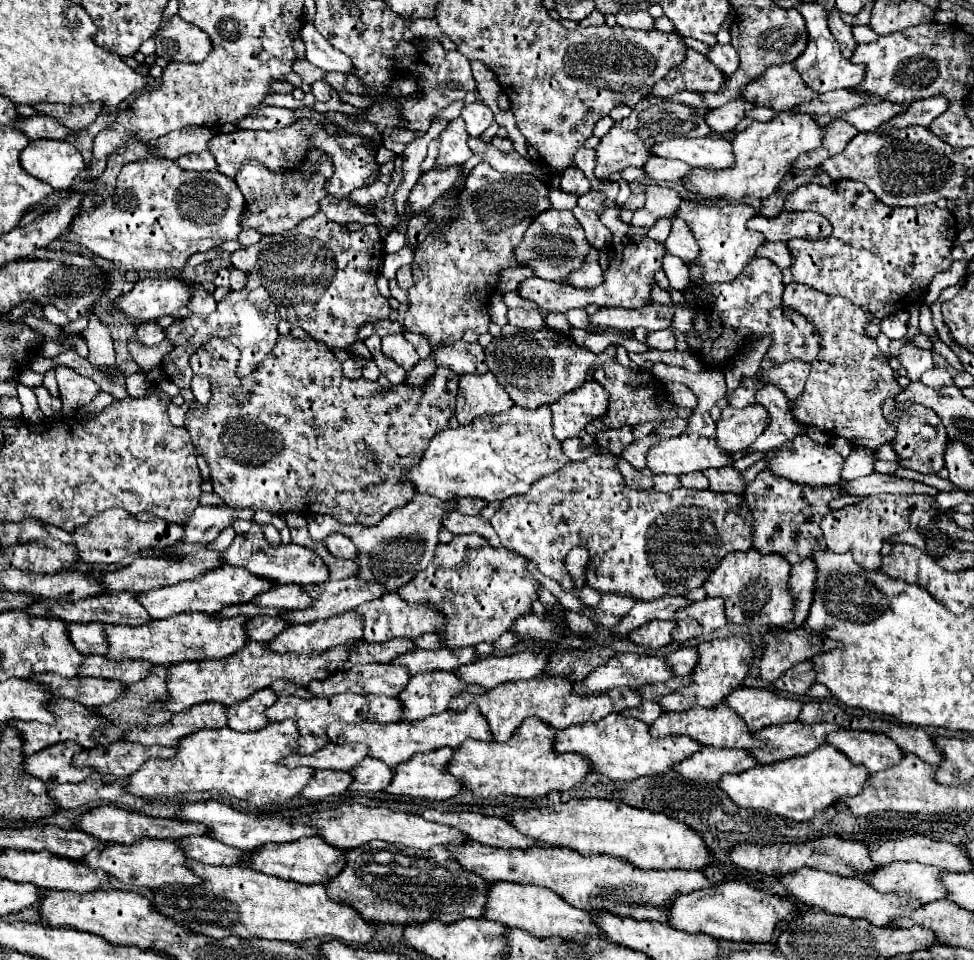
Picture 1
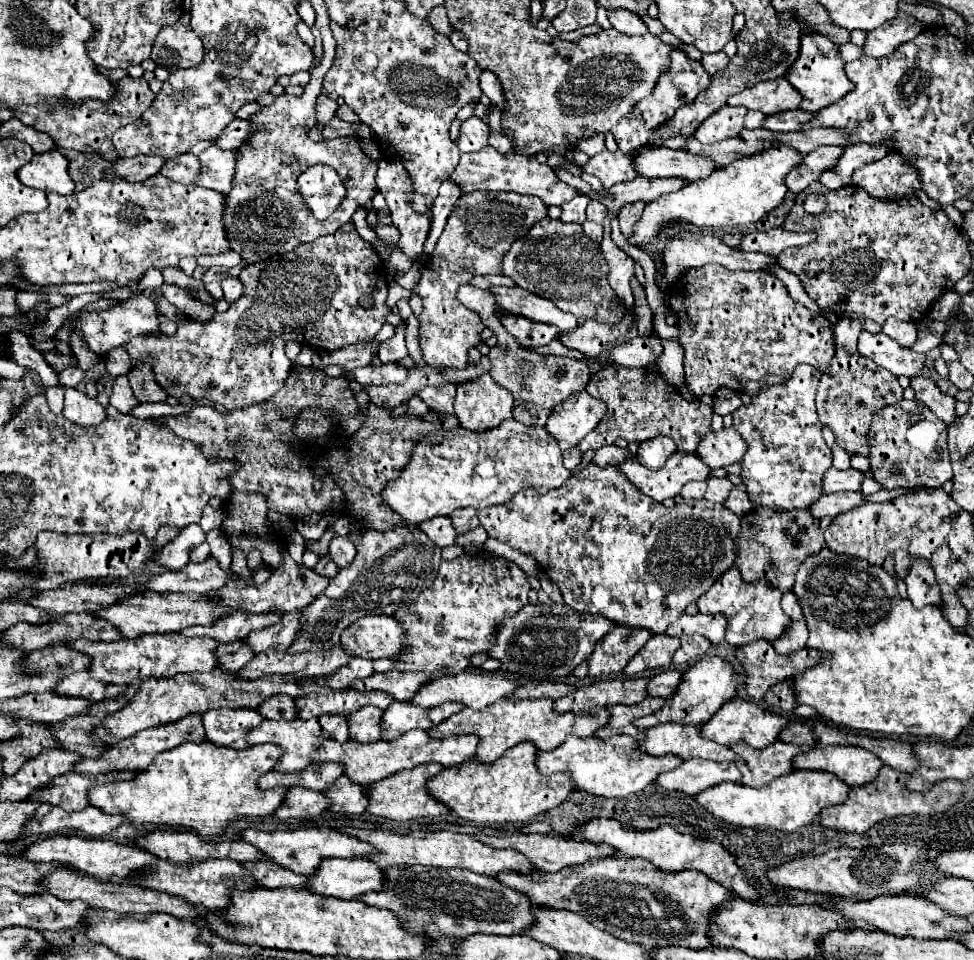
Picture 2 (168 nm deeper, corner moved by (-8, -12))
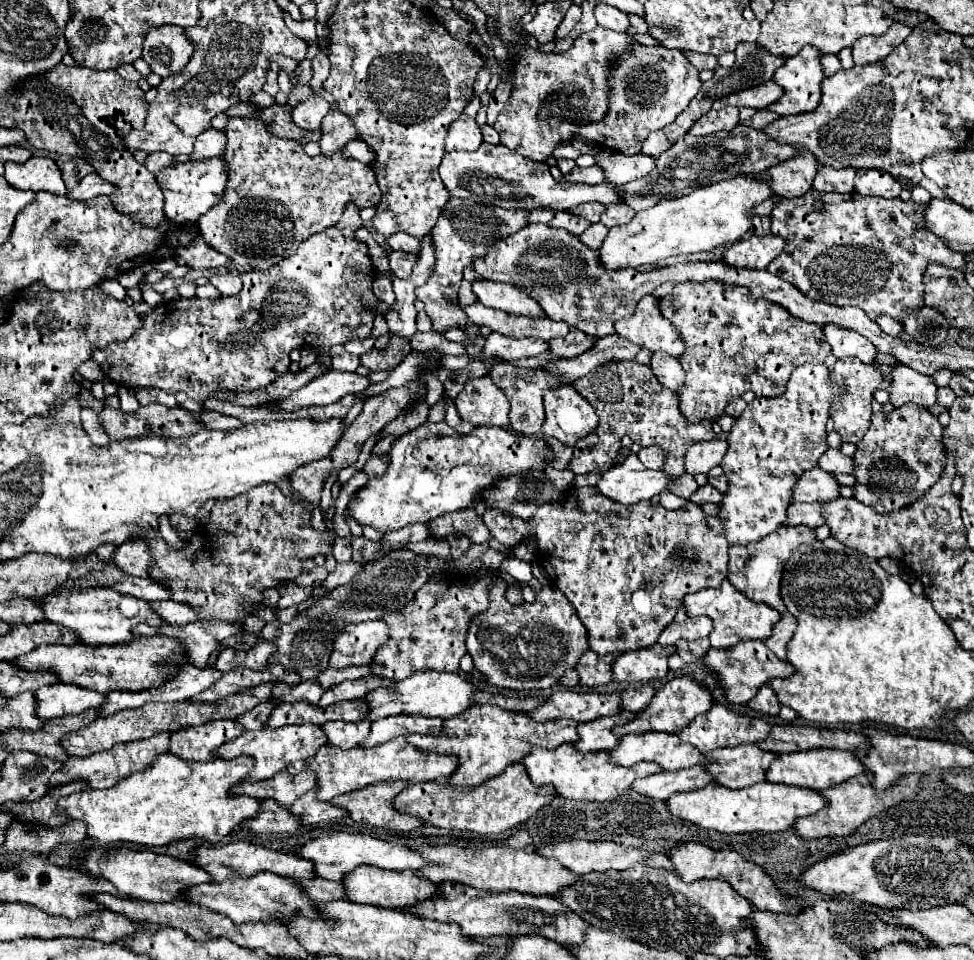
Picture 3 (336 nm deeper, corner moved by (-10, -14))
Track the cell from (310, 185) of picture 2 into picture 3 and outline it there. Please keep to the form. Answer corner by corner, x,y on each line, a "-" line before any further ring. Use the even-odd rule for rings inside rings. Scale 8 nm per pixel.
348,202
344,206
342,220
338,222
338,226
332,226
330,230
324,230
322,234
314,234
314,238
308,238
306,242
302,242
302,246
298,246
298,252
286,260
282,260
280,264
272,266
270,270
250,270
250,274
242,274
242,290
236,296
230,298
222,298
218,302
208,302
208,300
198,300
198,298
178,298
178,300
170,300
164,302
160,306
154,308
152,314
144,314
144,326
142,330
138,330
138,334
134,334
134,338
130,338
128,342
118,342
118,344
110,344
106,346
106,350
94,350
92,358
100,364
102,372
106,374
106,378
110,378
114,384
118,384
120,388
142,388
142,386
154,386
160,390
166,390
168,394
176,394
176,392
186,392
191,399
195,401
203,401
218,392
250,392
250,390
258,390
268,386
270,382
274,382
278,376
284,376
288,372
290,366
290,350
294,348
304,348
304,346
334,346
334,344
346,344
354,338
364,340
368,336
372,336
372,328
374,328
374,314
376,314
376,306
366,306
364,300
378,300
372,292
372,284
376,278
370,254
368,254
368,246
360,240
356,240
356,230
362,226
362,218
358,214
358,206

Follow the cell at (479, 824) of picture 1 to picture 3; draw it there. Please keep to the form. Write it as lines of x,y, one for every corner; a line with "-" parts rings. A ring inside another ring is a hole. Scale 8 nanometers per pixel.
570,840
570,842
558,842
558,844
550,844
550,846
540,846
534,848
538,854
546,856
546,858
554,858
558,860
566,870
574,872
574,874
586,874
592,870
598,872
606,872
606,870
626,870
634,864
644,864
644,866
662,866
666,870
672,872
670,860
664,852
648,852
648,850
640,850
640,848
630,848
624,844
616,844
616,842
586,842
586,840

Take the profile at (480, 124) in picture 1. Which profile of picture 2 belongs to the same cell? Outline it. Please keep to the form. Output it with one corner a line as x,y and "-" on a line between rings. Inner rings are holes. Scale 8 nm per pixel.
472,116
460,126
460,136
456,140
456,146
460,152
476,152
484,146
488,146
488,124
480,118

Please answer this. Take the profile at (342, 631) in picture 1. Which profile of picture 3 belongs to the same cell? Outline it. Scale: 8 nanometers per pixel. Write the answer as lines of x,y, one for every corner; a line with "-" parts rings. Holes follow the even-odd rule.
234,668
228,674
224,674
210,690
204,690
202,694
194,696
194,700
198,702
216,702
218,698
226,698
230,694
238,694
242,690
248,690
250,686
258,686
262,682
272,680
272,672
268,670
250,670
250,668

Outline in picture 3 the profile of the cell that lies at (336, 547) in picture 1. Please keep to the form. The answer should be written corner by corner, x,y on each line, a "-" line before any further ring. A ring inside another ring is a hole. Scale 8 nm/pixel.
336,536
336,540
334,540
334,558
336,558
336,562
350,562
352,560
350,540

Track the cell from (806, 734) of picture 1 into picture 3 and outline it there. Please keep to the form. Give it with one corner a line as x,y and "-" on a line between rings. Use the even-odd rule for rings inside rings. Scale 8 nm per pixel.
752,744
716,748
712,754
712,762
706,764
706,768
710,770
710,774
714,774
718,784
732,790
740,790
764,782
766,772
776,758
778,754
766,752

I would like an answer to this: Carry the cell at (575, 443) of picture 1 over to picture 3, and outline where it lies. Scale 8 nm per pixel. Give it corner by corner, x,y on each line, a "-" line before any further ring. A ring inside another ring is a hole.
548,438
548,442
550,442
550,446
554,448
554,454
556,454
554,466
556,466
558,470
566,470
568,464
570,464
570,460
572,460
572,448
568,448
568,446
562,444
562,442
554,442
554,438

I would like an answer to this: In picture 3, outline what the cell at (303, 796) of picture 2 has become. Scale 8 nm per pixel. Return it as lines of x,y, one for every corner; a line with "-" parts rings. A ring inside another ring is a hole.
264,800
262,814
244,824
256,834
268,834
268,832
278,834
278,832
294,832
296,828
302,826
302,818
292,814
286,806
280,806
276,800

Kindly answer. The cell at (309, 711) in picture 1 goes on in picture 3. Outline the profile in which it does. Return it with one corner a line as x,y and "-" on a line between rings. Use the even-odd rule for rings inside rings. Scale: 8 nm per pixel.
300,724
300,726
282,726
282,728
264,728
258,732
244,732
238,738
234,738
234,742
226,742
226,746
222,746
222,754
218,754
220,758
238,758
238,756
252,756
256,760
252,774
248,774
246,780
268,780
278,772
284,772
288,768
290,762
296,760
306,760
310,756
316,754
318,746
328,744
326,740
326,732
320,726
314,724

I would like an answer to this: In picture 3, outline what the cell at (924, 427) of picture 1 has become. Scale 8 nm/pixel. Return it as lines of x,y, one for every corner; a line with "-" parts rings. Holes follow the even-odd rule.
914,404
894,408
888,414
872,414
872,424
862,442
858,442
854,456
854,476
858,482
854,486
854,498
874,506
878,512
890,512
922,496
944,472
946,454
942,430
934,414

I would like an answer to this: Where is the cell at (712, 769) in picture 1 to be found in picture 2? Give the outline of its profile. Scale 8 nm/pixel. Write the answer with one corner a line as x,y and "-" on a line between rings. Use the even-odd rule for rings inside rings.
684,760
676,770
660,774
660,778
656,778
656,784
666,790
678,790
694,796
726,780
740,782
740,770
734,762

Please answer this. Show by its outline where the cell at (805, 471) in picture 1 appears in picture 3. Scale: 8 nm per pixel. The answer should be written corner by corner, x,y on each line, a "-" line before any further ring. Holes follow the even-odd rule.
804,364
794,370
786,392
778,398
754,398
752,404
746,406
740,418
734,422
734,430
728,434
728,452
722,460
722,468
730,482
728,492
720,504
720,518
726,528
726,538
730,544
746,546
750,542
758,542
766,534
778,530
786,520
786,510
792,504
794,488
802,472
818,466
818,458
828,450
826,440
826,420
830,416
830,402
838,396
838,386
828,380
826,364

